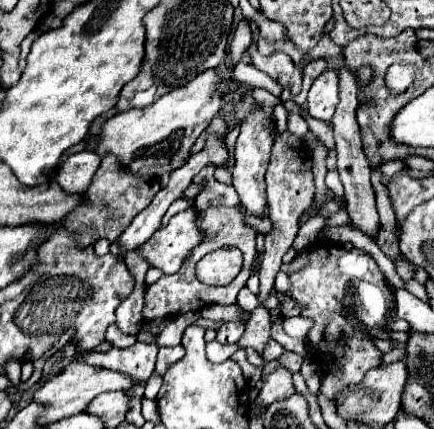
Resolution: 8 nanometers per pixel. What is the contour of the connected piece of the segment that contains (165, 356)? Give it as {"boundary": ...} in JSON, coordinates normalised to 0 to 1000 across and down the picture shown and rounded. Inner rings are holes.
{"boundary":[[[401,807],[401,811],[369,811],[364,816],[364,844],[359,844],[359,872],[364,876],[378,876],[378,867],[406,848],[410,839],[419,839],[424,830],[424,811],[419,807]]]}

